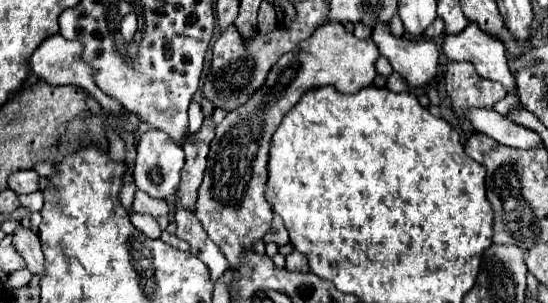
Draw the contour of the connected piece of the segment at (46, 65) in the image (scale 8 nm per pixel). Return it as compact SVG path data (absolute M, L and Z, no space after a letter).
M60 33L48 37L44 43L40 43L40 47L32 53L30 57L30 71L46 81L48 85L76 85L76 87L82 87L84 91L88 91L100 105L102 109L108 113L112 113L114 117L120 117L122 115L122 105L116 103L112 97L100 93L100 89L96 87L96 83L92 81L92 69L88 69L88 65L82 61L82 45L78 41L68 41L64 39Z

